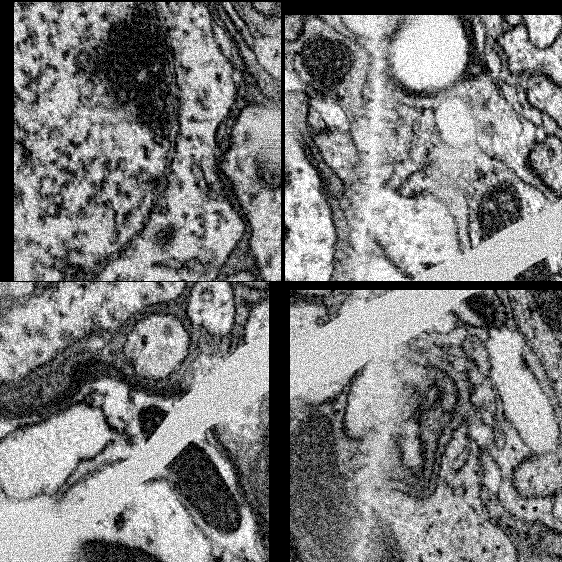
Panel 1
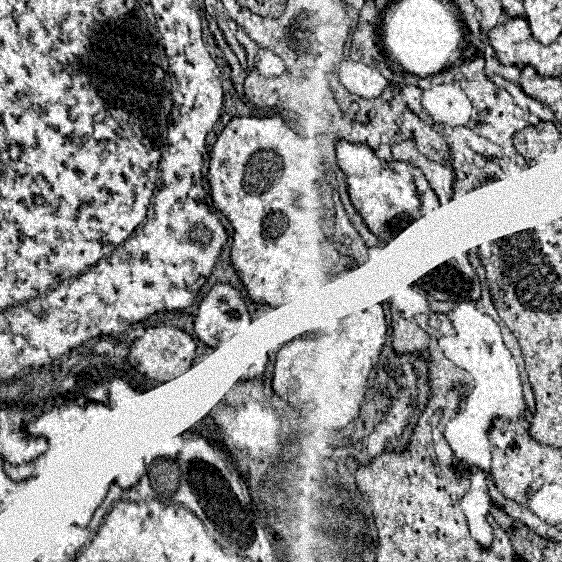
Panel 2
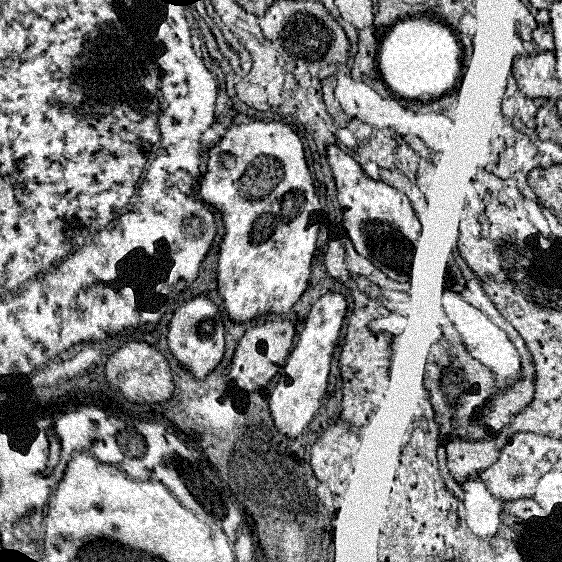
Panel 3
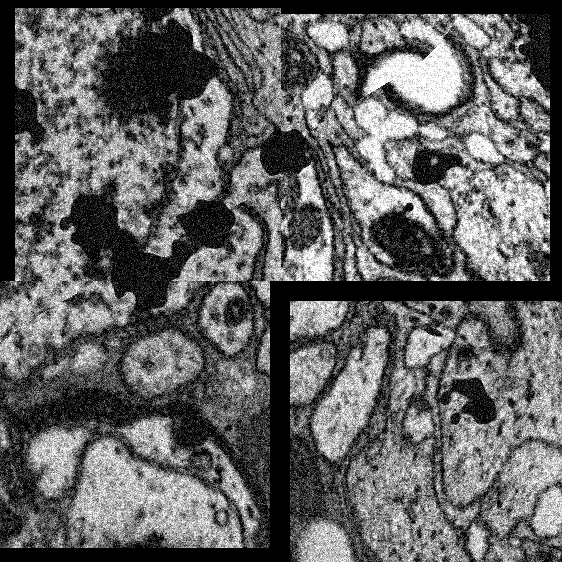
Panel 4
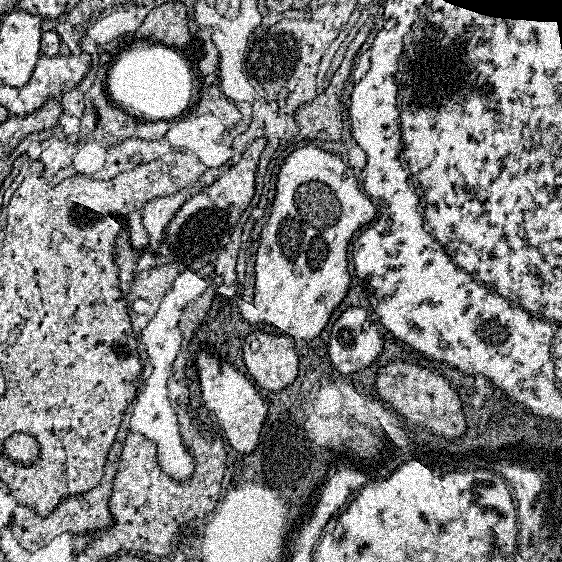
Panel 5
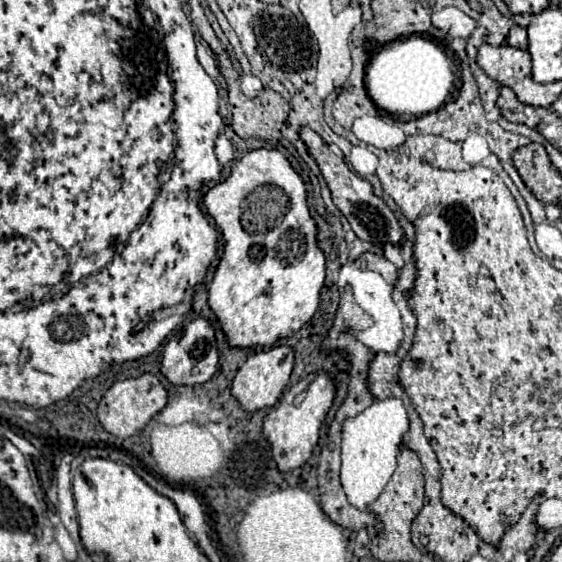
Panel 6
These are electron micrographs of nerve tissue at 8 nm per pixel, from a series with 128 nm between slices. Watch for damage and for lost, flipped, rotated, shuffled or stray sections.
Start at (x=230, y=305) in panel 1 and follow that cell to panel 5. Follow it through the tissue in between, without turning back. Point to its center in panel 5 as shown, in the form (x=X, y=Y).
(x=353, y=344)

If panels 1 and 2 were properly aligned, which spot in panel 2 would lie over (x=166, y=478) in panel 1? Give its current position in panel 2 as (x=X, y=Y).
(x=187, y=494)

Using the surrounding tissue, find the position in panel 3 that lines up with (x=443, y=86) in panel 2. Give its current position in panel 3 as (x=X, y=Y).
(x=441, y=113)

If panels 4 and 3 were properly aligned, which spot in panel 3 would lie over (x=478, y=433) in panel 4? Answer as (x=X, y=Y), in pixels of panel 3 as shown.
(x=477, y=426)

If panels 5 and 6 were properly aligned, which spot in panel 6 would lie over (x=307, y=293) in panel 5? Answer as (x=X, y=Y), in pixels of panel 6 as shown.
(x=265, y=290)

